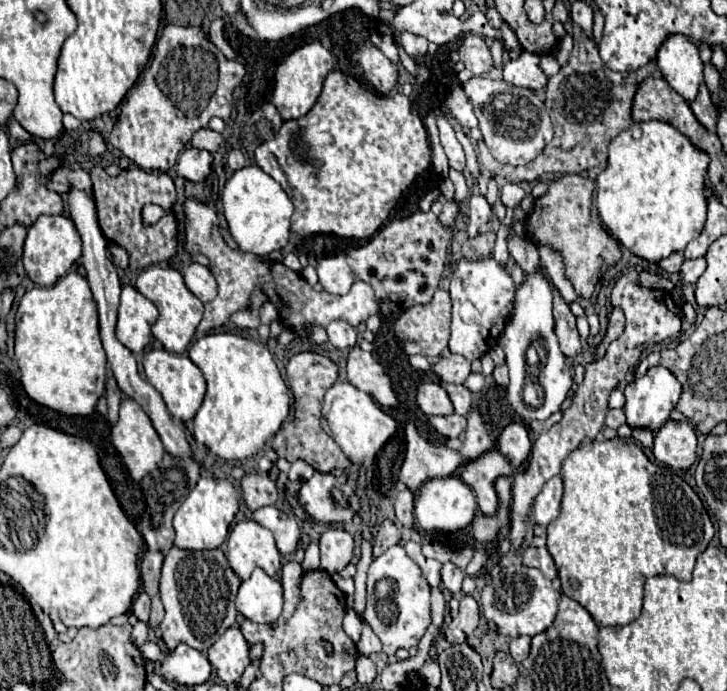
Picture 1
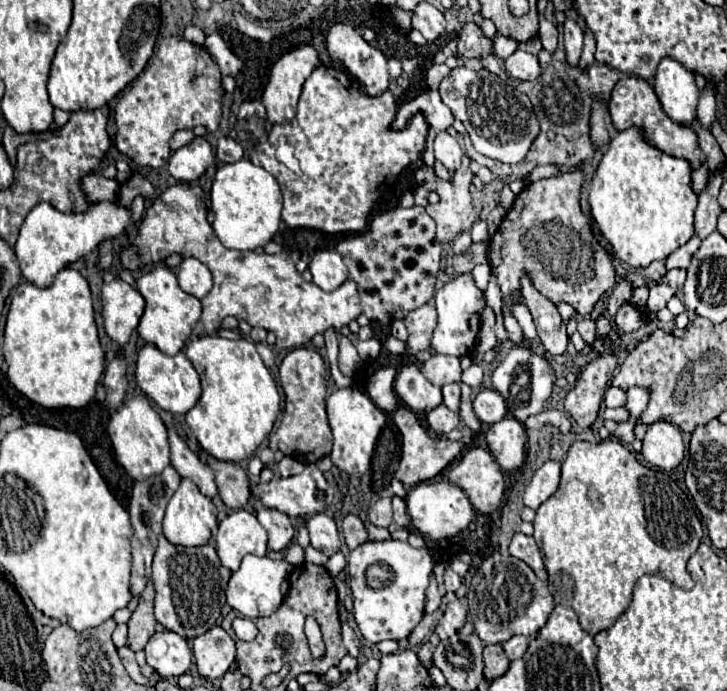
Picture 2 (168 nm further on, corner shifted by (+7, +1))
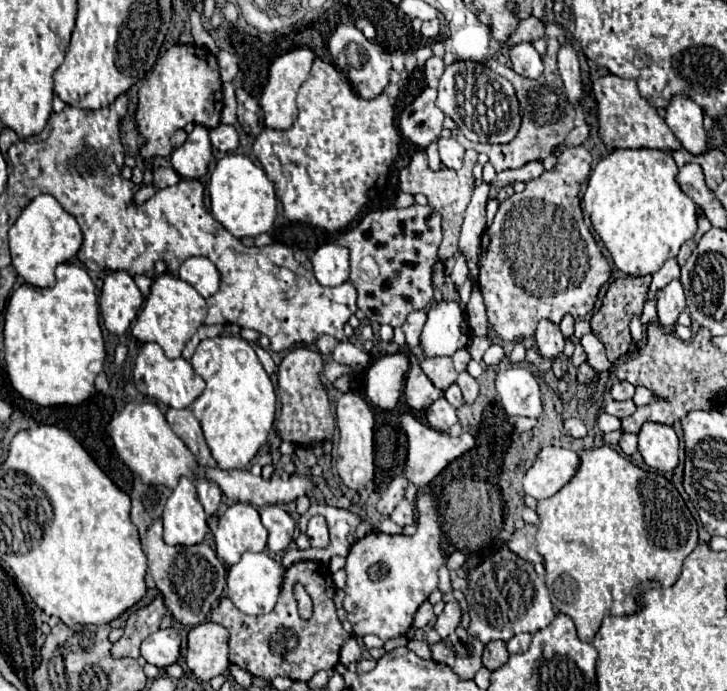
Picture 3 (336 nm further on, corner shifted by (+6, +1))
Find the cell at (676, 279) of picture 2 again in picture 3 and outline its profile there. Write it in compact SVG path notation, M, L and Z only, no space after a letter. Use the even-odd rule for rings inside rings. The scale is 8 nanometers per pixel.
M673 280L663 290L657 292L657 318L665 328L675 326L679 314L685 310L685 296L681 290L681 282Z

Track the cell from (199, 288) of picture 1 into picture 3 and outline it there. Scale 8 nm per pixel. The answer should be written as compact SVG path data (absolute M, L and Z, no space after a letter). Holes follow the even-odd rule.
M189 258L179 268L179 278L191 284L203 298L219 290L219 272L209 258Z

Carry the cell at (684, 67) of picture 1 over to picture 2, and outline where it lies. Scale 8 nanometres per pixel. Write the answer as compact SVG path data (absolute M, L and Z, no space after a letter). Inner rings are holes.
M662 58L654 76L654 92L664 112L680 124L690 124L696 116L698 86L694 74L674 58Z

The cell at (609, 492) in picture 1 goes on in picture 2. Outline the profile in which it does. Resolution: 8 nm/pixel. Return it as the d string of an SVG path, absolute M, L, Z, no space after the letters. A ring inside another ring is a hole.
M602 440L598 444L590 444L590 442L574 442L566 454L566 460L562 462L562 480L560 480L560 486L556 490L554 496L550 496L538 510L536 510L536 520L534 520L534 538L538 542L538 548L542 550L544 554L544 564L546 564L546 572L548 572L548 586L550 586L550 594L554 596L556 604L562 604L562 606L570 606L578 618L580 618L580 626L590 634L590 636L596 636L600 630L608 630L614 626L614 622L626 612L626 608L630 606L632 602L632 590L634 590L634 584L640 576L644 574L654 574L654 576L660 576L660 578L666 578L670 582L674 582L676 586L684 588L684 590L690 590L694 586L694 580L690 578L688 570L686 570L686 562L688 558L698 550L698 544L700 544L700 538L702 538L702 524L688 500L688 496L680 490L680 486L670 480L668 474L660 472L660 470L652 470L652 468L646 468L642 466L634 454L622 446L618 440Z

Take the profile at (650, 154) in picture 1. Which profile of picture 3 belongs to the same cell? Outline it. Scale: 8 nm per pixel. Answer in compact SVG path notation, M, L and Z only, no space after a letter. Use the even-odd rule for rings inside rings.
M617 148L591 172L583 208L617 270L629 276L655 274L697 232L697 206L675 182L677 164L663 150Z

